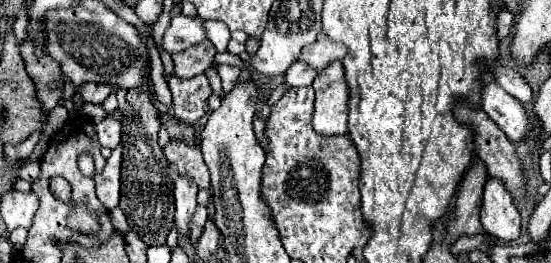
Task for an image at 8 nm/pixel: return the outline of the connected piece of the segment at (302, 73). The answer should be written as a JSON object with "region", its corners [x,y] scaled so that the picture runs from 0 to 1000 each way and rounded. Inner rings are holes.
{"region":[[[539,228],[535,243],[528,243],[528,259],[517,274],[517,319],[525,335],[543,335],[543,327],[564,327],[568,297],[572,297],[572,266],[557,259],[554,236]]]}

